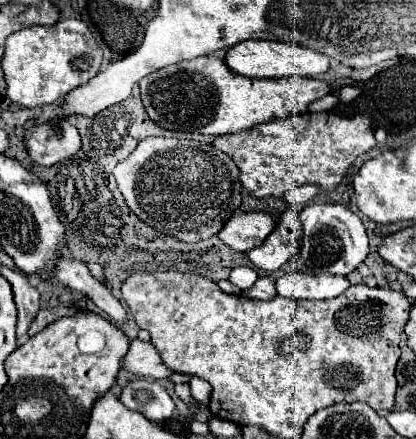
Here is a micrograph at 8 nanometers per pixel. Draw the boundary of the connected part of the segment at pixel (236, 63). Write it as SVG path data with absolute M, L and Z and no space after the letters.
M242 41L228 49L224 57L232 73L244 77L276 79L276 77L318 77L330 67L330 59L324 53L312 51L308 47L290 43L290 41Z

